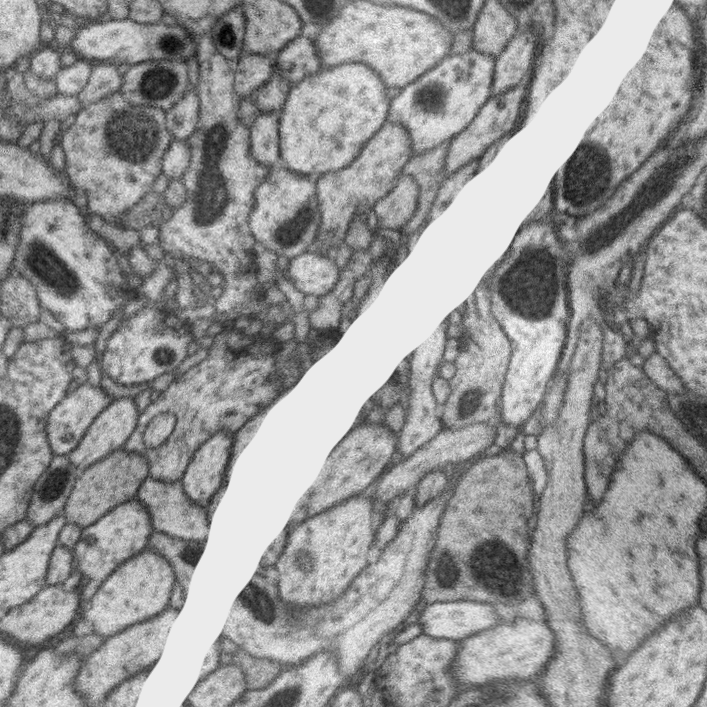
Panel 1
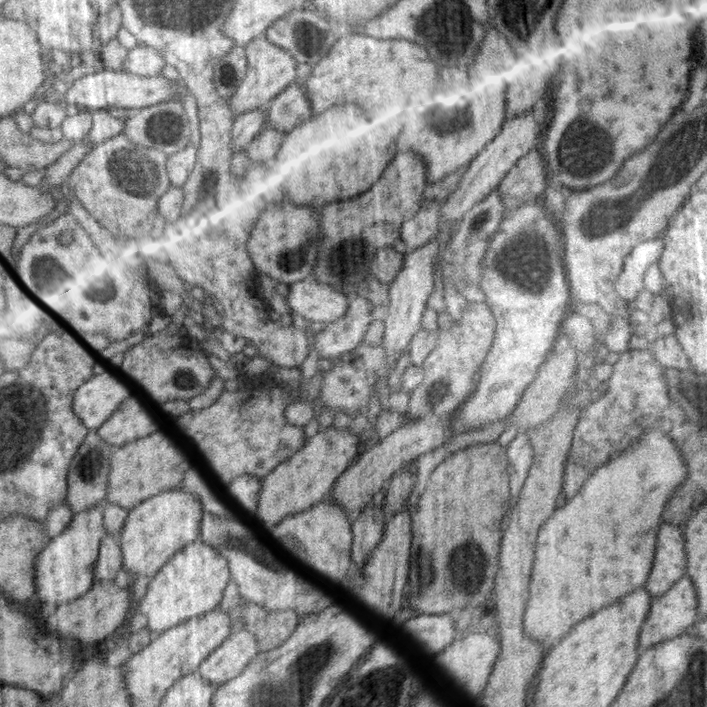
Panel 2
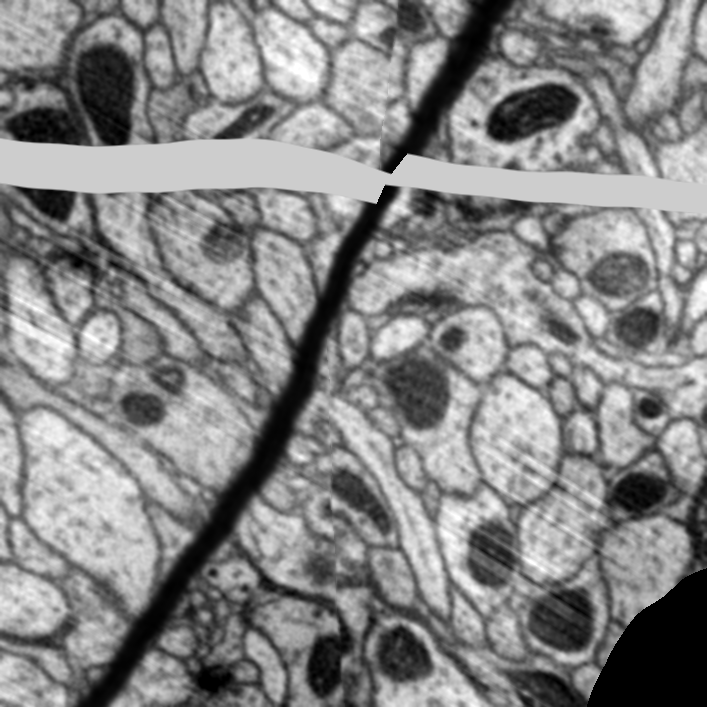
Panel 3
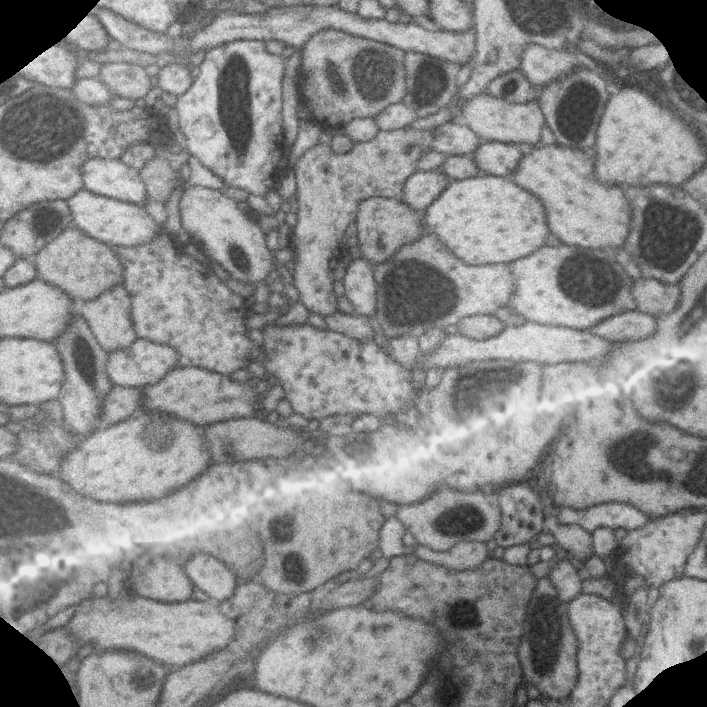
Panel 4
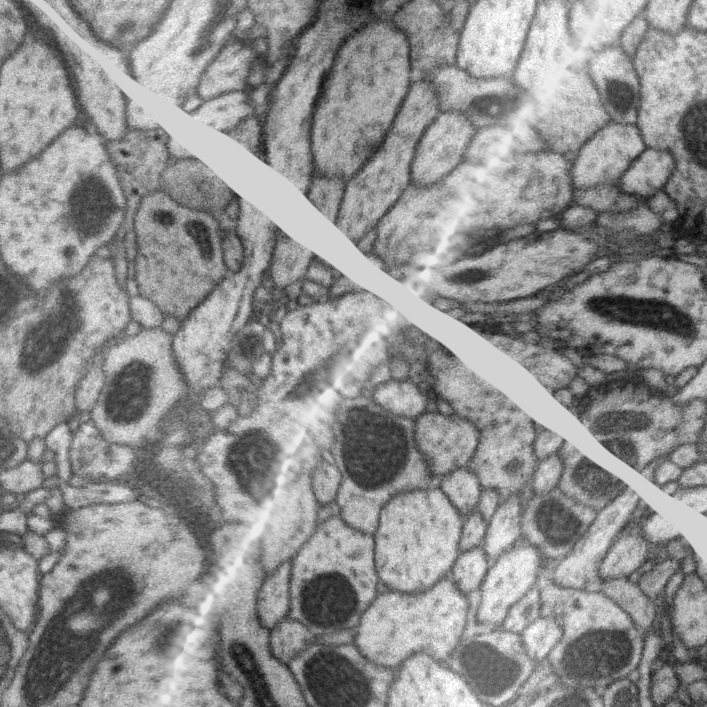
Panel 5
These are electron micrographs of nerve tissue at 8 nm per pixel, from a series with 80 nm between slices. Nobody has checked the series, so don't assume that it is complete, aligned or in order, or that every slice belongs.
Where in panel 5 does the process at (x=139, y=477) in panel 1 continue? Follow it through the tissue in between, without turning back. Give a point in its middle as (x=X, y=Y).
(x=568, y=109)

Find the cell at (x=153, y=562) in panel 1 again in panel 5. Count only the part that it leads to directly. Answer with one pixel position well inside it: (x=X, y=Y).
(x=491, y=41)

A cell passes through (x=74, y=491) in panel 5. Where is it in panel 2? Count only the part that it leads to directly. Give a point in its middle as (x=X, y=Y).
(x=631, y=283)

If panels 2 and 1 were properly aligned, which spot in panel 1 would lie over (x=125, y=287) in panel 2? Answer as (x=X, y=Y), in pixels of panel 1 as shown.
(x=99, y=283)

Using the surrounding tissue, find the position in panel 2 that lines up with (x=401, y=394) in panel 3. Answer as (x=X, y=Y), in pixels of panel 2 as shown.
(x=358, y=275)

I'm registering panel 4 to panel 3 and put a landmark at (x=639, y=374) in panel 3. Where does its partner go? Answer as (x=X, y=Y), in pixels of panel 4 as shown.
(x=473, y=89)

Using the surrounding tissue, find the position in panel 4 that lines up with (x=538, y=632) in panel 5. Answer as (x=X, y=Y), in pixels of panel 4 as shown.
(x=525, y=63)

